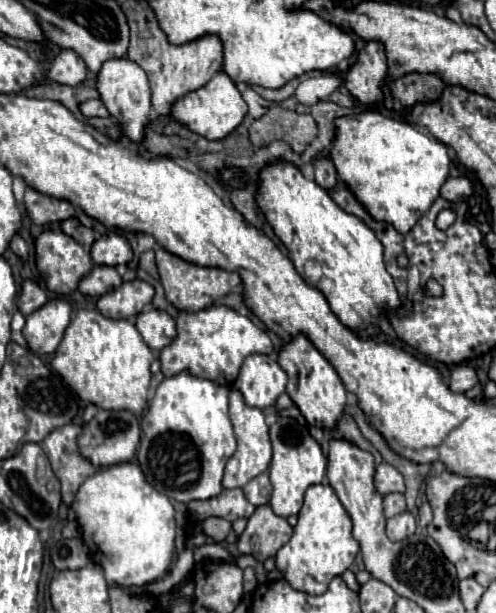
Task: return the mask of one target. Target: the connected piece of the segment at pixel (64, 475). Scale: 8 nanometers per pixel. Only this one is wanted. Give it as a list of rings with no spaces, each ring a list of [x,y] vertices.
[[[66,424],[50,432],[46,440],[40,442],[48,458],[52,456],[52,470],[62,484],[62,502],[66,506],[72,506],[82,480],[86,480],[96,472],[96,466],[90,464],[90,460],[86,460],[78,452],[80,434],[82,434],[82,426]]]

